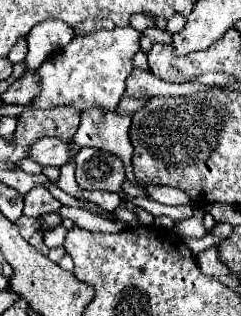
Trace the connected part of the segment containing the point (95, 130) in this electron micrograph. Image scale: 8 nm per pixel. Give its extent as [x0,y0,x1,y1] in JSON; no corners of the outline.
[74,110,145,187]

